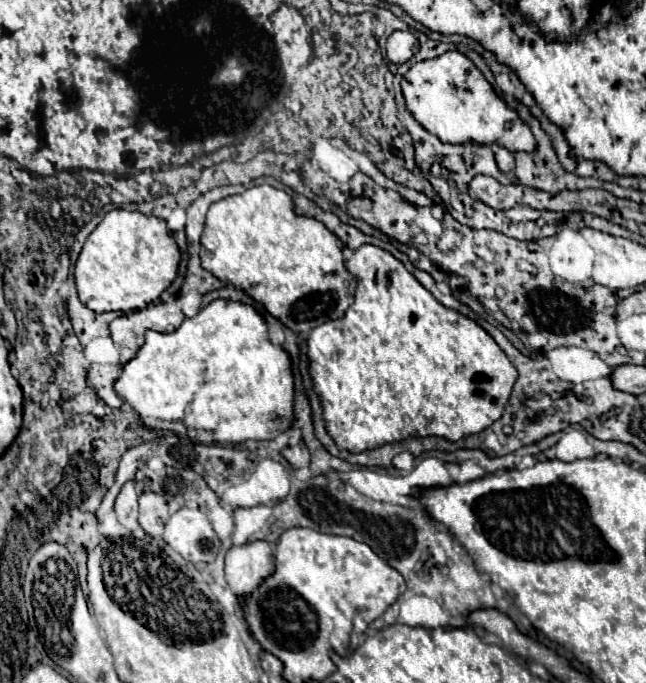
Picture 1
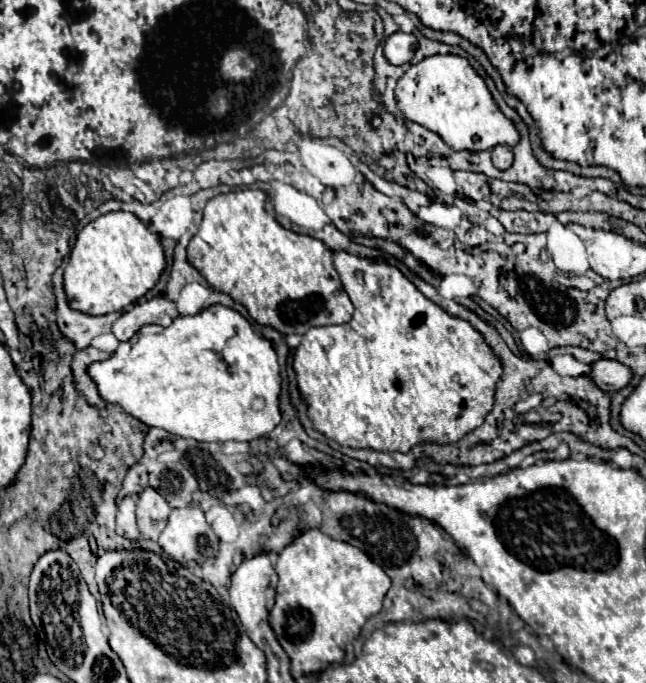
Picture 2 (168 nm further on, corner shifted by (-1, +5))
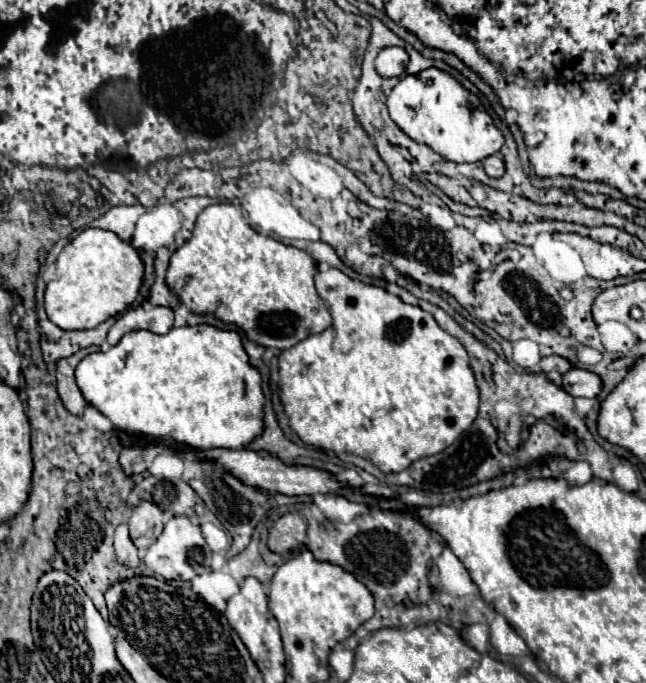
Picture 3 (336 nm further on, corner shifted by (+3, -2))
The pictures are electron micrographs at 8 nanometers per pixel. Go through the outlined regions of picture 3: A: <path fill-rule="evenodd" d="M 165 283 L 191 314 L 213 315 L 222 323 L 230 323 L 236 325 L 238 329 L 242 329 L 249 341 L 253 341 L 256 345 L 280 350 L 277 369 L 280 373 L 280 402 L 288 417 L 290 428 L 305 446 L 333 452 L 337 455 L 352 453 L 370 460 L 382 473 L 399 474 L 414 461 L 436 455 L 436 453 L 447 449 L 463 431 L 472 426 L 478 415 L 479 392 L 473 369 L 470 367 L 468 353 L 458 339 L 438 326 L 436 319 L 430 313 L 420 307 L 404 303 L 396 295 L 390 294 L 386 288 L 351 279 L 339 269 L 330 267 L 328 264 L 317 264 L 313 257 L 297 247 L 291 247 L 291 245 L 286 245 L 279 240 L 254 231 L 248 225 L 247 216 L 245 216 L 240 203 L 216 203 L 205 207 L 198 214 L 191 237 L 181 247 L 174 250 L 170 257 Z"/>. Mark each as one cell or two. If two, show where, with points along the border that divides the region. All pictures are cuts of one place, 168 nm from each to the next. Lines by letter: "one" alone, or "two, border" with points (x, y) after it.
A: two, border (317, 264), (313, 285), (329, 312), (331, 324), (280, 352)

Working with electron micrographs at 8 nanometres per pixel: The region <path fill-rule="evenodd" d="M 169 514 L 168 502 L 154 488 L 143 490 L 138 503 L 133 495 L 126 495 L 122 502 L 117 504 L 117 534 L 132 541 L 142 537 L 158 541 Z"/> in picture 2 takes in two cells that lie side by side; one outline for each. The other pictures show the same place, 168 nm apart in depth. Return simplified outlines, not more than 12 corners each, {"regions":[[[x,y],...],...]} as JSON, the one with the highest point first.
{"regions":[[[154,488],[140,493],[135,514],[142,537],[158,541],[170,506]],[[126,495],[117,504],[117,534],[132,541],[141,539],[137,503]]]}

